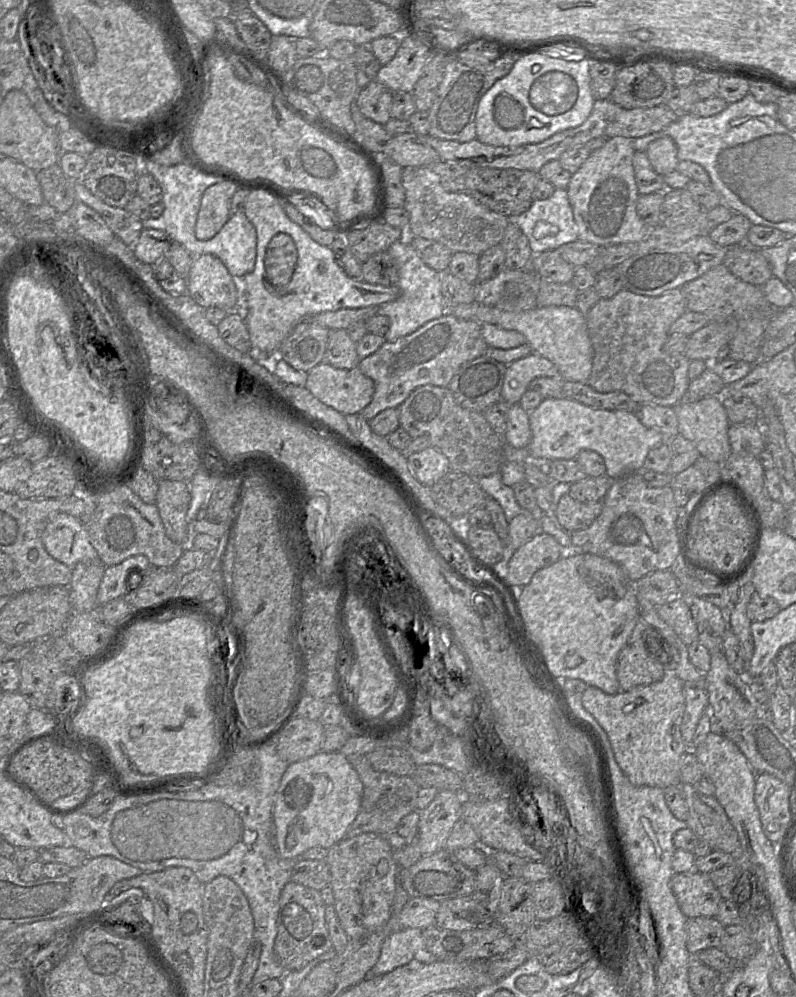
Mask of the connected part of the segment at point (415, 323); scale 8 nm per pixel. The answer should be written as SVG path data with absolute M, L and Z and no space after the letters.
M408 237L394 242L387 250L394 259L398 269L397 286L400 295L393 301L378 307L378 314L390 319L390 328L384 335L385 340L394 342L398 338L409 335L427 322L440 318L446 313L446 300L442 295L442 273L426 265L415 249L410 245Z

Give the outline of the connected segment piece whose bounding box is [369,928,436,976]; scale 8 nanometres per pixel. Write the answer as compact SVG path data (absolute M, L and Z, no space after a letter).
M406 928L390 934L382 943L379 958L369 976L380 976L411 961L431 963L436 961L426 948L419 928Z

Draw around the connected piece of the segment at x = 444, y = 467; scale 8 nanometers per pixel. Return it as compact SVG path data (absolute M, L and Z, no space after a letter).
M434 447L426 448L407 457L412 475L424 486L432 487L451 471L448 458Z

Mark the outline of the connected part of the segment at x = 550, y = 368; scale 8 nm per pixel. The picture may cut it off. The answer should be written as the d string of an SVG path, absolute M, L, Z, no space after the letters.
M532 352L507 366L501 397L511 405L519 404L529 384L538 377L559 377L557 367L548 359Z

